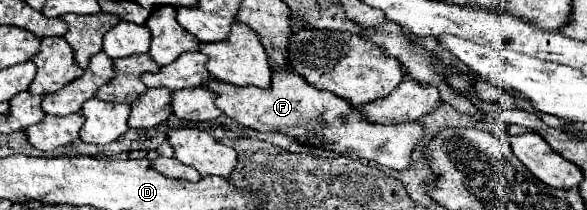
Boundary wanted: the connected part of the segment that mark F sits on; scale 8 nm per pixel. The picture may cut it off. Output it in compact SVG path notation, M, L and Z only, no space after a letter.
M274 68L272 84L268 90L258 86L234 86L216 78L210 78L206 88L218 94L216 106L242 126L258 132L282 132L310 144L320 144L344 156L374 160L394 170L406 170L410 166L412 148L424 136L424 128L418 122L396 126L380 126L372 122L368 124L364 122L364 116L356 112L356 108L352 108L346 100L328 90L318 90L310 86L292 70Z

